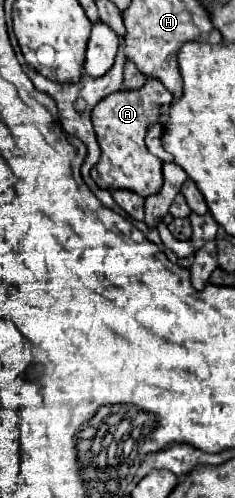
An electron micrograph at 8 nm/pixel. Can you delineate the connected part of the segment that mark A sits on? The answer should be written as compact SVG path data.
M148 78L144 88L140 90L122 90L116 96L104 98L92 110L92 124L98 136L98 144L102 148L102 158L92 168L94 182L104 190L130 190L138 196L146 198L158 194L162 188L162 160L152 156L146 148L146 132L152 124L160 120L160 108L164 104L172 104L174 96L160 84L156 78Z

